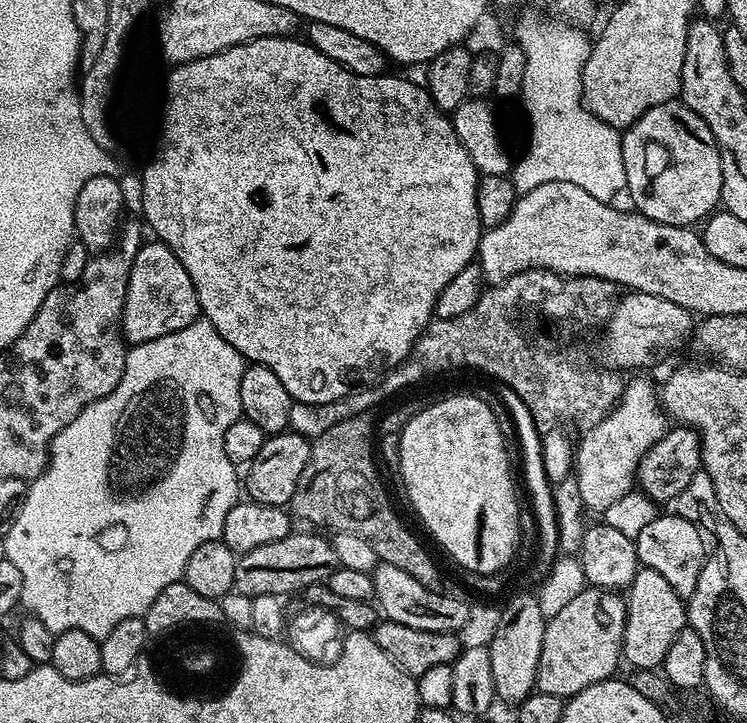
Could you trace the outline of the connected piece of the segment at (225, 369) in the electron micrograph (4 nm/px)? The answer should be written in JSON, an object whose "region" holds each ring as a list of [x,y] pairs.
{"region":[[[198,318],[190,322],[182,330],[174,330],[174,334],[166,334],[166,338],[158,338],[150,342],[134,344],[128,348],[126,366],[122,370],[122,382],[114,386],[114,390],[106,398],[98,398],[98,402],[90,402],[52,440],[52,449],[48,452],[48,469],[38,479],[31,481],[28,485],[28,497],[18,510],[13,520],[13,525],[2,539],[5,542],[6,558],[18,566],[22,574],[22,598],[21,605],[31,615],[37,616],[54,634],[64,631],[80,630],[92,636],[97,641],[103,640],[118,622],[126,622],[131,616],[143,617],[146,610],[150,610],[150,602],[166,590],[166,586],[177,583],[183,577],[186,570],[186,562],[190,562],[190,554],[202,546],[202,542],[219,540],[222,534],[222,526],[226,521],[226,514],[230,513],[235,504],[238,503],[239,494],[242,492],[242,484],[236,481],[237,465],[226,458],[224,449],[224,435],[226,430],[235,420],[241,419],[242,413],[242,374],[246,367],[246,361],[210,321]]]}

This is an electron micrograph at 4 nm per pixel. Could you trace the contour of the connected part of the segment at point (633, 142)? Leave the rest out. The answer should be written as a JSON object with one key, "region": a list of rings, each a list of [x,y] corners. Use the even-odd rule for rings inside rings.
{"region":[[[683,102],[659,104],[638,122],[634,122],[623,133],[622,162],[625,166],[625,182],[627,195],[632,195],[635,211],[643,212],[646,218],[654,222],[662,222],[670,226],[686,228],[696,226],[705,218],[717,211],[722,194],[722,158],[716,145],[714,134],[710,134],[710,126],[694,110],[690,110]],[[644,184],[649,184],[656,191],[660,200],[644,200]]]}

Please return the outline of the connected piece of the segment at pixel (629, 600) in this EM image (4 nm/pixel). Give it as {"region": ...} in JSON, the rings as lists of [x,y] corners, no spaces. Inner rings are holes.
{"region":[[[641,567],[626,588],[624,602],[626,622],[624,623],[624,650],[623,659],[628,660],[636,668],[659,669],[666,658],[666,650],[674,643],[674,638],[688,624],[688,613],[685,601],[655,570]]]}

